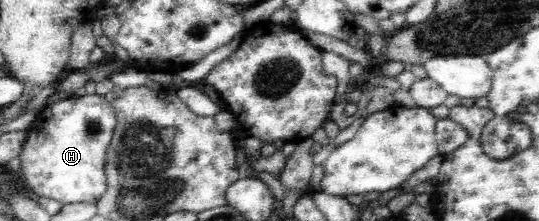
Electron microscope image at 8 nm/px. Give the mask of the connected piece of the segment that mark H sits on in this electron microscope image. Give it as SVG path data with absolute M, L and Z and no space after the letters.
M98 94L68 97L46 106L28 129L25 144L18 155L19 174L33 197L44 196L58 200L63 205L74 203L98 203L107 190L107 151L117 128L113 107Z

